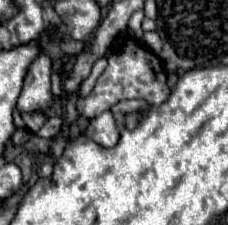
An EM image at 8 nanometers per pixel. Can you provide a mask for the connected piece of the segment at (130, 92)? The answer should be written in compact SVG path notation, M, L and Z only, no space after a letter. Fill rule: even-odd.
M137 40L127 42L125 48L119 54L111 54L107 58L107 62L109 64L103 70L103 74L99 76L99 80L95 82L93 92L87 98L77 100L77 110L81 116L95 118L125 98L143 98L155 106L167 100L171 90L167 88L167 82L165 82L167 72L163 68L163 62L151 50L147 50L141 42L137 42Z

